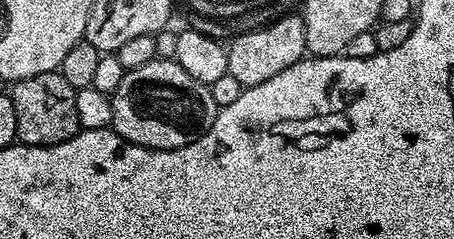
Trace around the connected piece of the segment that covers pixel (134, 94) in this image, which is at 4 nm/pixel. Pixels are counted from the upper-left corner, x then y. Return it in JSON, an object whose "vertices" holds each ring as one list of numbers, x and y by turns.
{"vertices":[[155,59,146,62,146,66,129,68,125,71,122,83,112,97,112,123,113,132,120,135,123,140,137,144,143,148,154,150,174,150,194,142,205,132,210,130,218,111,214,98,210,98,208,85,190,78,182,66,175,60]]}

